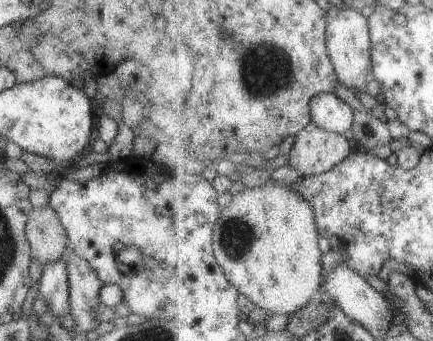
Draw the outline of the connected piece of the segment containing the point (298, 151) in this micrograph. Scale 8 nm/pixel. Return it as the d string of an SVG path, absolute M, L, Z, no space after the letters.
M311 122L296 137L288 165L302 177L321 175L344 162L350 151L352 145L343 134L328 132Z

